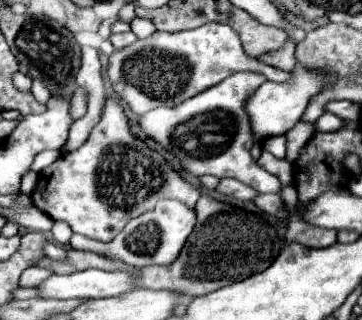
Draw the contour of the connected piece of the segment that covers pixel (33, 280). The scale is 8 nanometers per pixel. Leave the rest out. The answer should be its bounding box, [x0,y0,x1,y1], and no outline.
[20,266,52,288]

